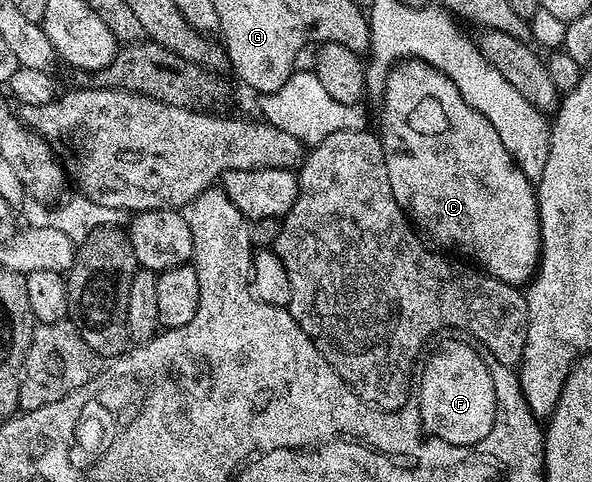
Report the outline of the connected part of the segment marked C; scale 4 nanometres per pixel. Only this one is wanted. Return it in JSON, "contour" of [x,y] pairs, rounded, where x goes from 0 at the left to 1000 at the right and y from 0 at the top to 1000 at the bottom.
{"contour":[[[684,122],[667,133],[657,147],[654,178],[642,214],[642,226],[645,226],[642,288],[649,311],[649,336],[655,344],[655,378],[662,386],[662,402],[669,411],[669,419],[715,483],[720,479],[736,504],[748,506],[748,510],[740,510],[748,517],[769,515],[770,521],[782,523],[782,527],[774,525],[782,533],[796,531],[796,535],[787,535],[799,541],[823,573],[838,577],[845,585],[870,593],[894,591],[904,564],[909,562],[909,535],[916,529],[909,400],[904,384],[889,367],[885,353],[878,353],[878,344],[868,334],[865,320],[858,320],[858,311],[851,311],[851,295],[845,295],[845,278],[838,278],[838,261],[831,261],[831,253],[824,253],[824,245],[818,245],[818,237],[811,237],[802,224],[791,220],[791,212],[784,212],[777,187],[770,187],[767,172],[747,151],[745,141],[731,141],[730,135],[720,133],[713,124]]]}

